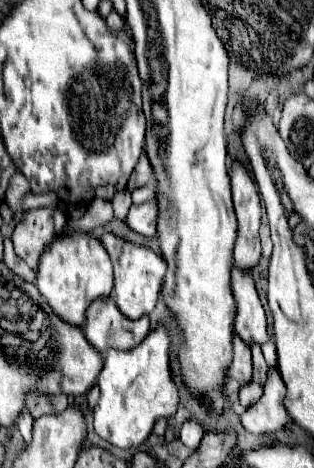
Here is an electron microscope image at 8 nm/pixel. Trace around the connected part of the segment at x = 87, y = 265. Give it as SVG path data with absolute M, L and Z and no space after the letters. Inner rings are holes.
M57 235L55 241L43 251L37 267L37 287L49 307L67 323L83 325L85 309L97 297L105 297L113 291L113 269L103 243L95 237Z

